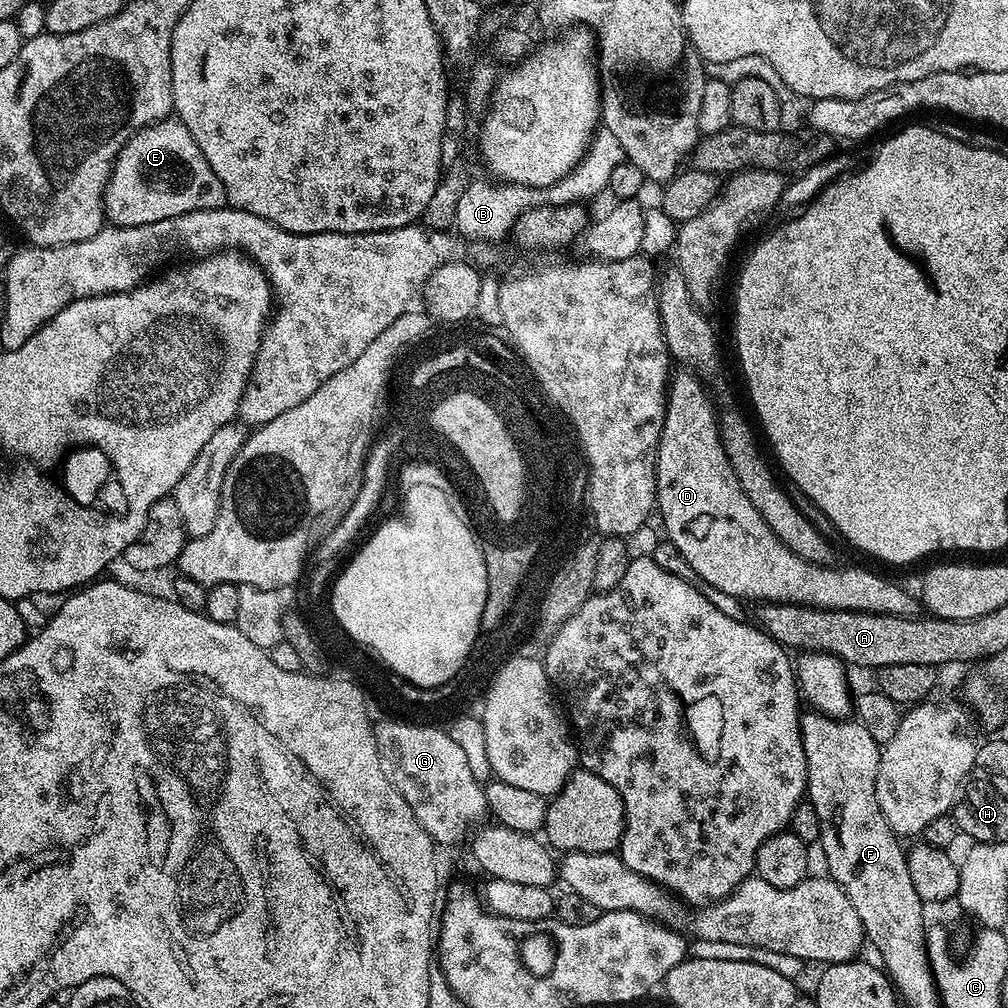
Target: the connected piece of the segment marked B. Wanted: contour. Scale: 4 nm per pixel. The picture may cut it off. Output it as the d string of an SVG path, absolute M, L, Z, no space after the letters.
M601 127L588 144L584 156L576 163L574 170L562 179L549 185L548 188L527 188L524 184L497 183L497 188L491 188L484 180L473 178L466 190L458 199L458 206L454 213L454 228L465 241L468 242L497 242L503 236L511 233L516 217L531 208L541 208L552 202L584 202L587 196L596 196L607 189L610 182L610 170L618 166L625 159L617 138L610 134L610 130Z

